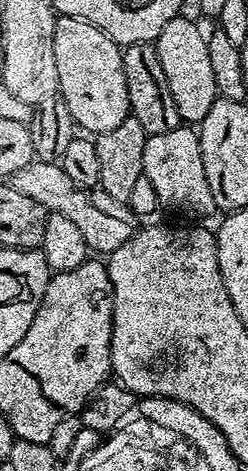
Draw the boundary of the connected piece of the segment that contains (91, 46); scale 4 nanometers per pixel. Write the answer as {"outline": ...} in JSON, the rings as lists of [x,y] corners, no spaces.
{"outline":[[[56,16],[53,55],[57,59],[58,96],[69,107],[69,115],[80,130],[98,135],[117,127],[129,116],[131,104],[125,87],[123,54],[109,35],[88,21]]]}

